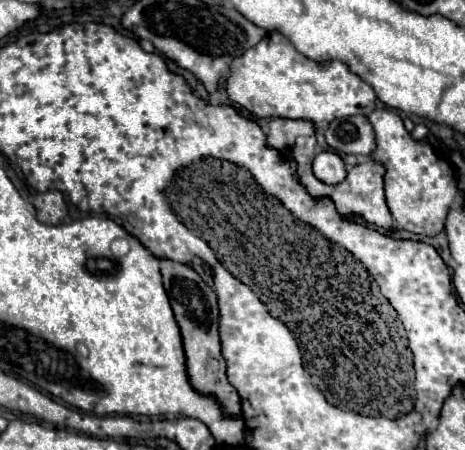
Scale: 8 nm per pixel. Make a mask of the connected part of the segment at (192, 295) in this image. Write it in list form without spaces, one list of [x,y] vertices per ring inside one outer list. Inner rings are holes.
[[[160,260],[160,272],[164,278],[164,288],[168,290],[170,296],[176,322],[182,330],[186,366],[188,366],[188,376],[192,386],[202,394],[214,394],[226,414],[240,414],[240,398],[234,386],[230,386],[226,380],[226,362],[220,354],[216,294],[212,292],[210,286],[204,284],[204,280],[192,270],[190,264]]]

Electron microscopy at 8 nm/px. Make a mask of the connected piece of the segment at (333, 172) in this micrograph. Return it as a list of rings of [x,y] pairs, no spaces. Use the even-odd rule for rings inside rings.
[[[326,150],[314,158],[314,174],[326,184],[338,184],[346,178],[346,166],[338,154]]]

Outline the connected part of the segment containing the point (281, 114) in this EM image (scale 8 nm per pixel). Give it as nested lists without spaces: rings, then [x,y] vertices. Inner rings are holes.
[[[280,32],[266,34],[256,48],[232,60],[226,92],[234,104],[252,112],[256,118],[302,118],[314,124],[330,124],[336,118],[354,114],[366,116],[376,104],[374,90],[352,74],[346,64],[316,64],[296,52],[290,40]]]

